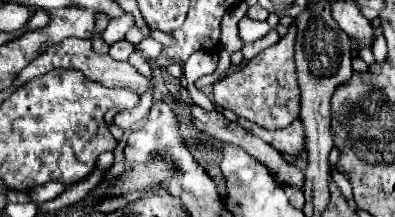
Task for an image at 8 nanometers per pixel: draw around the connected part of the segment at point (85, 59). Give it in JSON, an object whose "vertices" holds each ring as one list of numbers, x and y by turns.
{"vertices":[[66,38,64,42,60,42,60,46,54,46,52,50,46,50,44,54,40,54,38,58,34,58,20,74,18,74,18,80,16,84,26,84,28,80,36,78,36,76,42,76,46,72,52,72,52,70,58,70,58,68,76,68,80,72,84,72,90,80,96,80,100,82,102,86,110,86,110,88,128,88,136,94,144,94,148,90,154,90,154,84,142,76,140,72,136,72,136,68,132,68,128,62,116,62,112,60,108,54,96,54,92,50,92,40,80,40,80,38]]}

